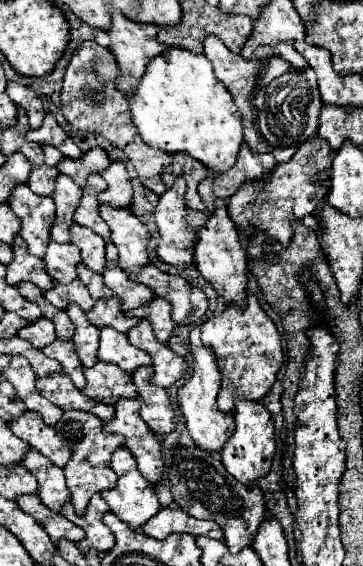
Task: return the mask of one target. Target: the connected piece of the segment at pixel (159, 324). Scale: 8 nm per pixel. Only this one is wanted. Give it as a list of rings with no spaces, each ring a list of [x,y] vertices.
[[[155,297],[151,303],[149,303],[149,315],[147,315],[147,321],[153,325],[155,329],[155,337],[161,341],[161,343],[167,343],[173,329],[175,329],[175,323],[171,319],[171,305],[169,301],[161,299],[161,297]]]

